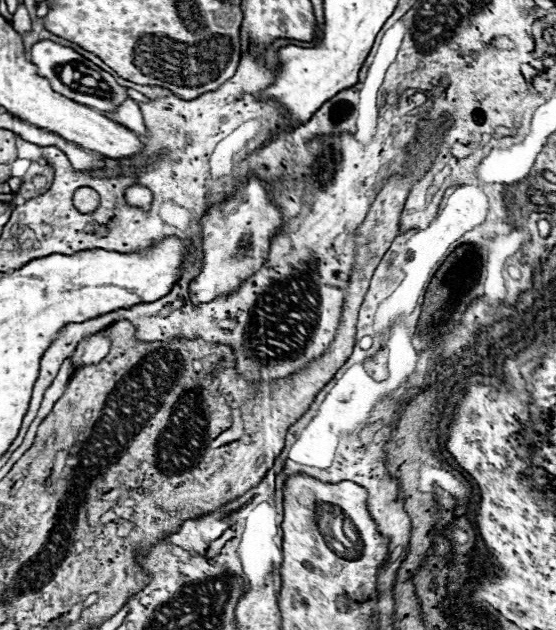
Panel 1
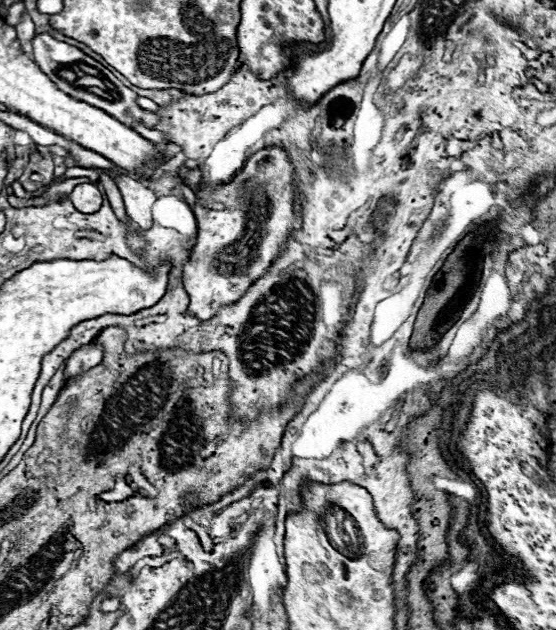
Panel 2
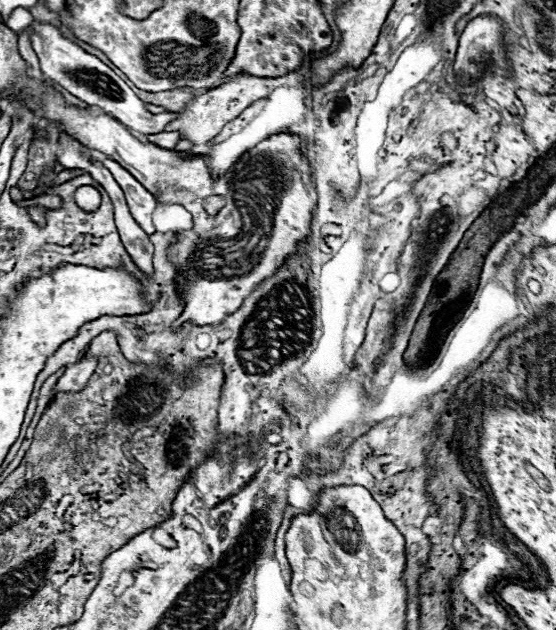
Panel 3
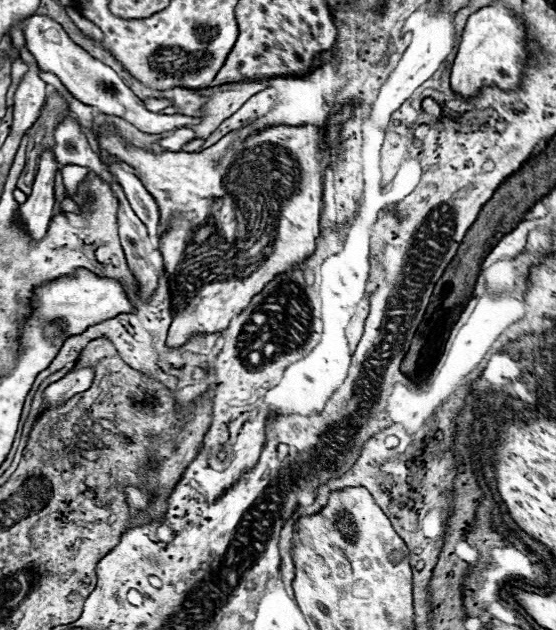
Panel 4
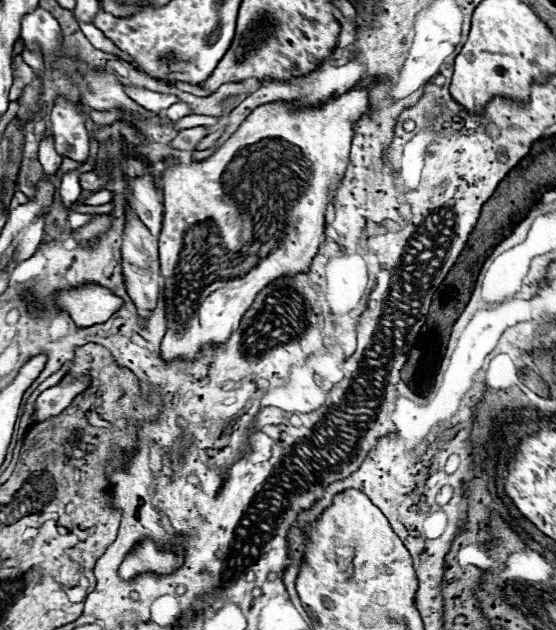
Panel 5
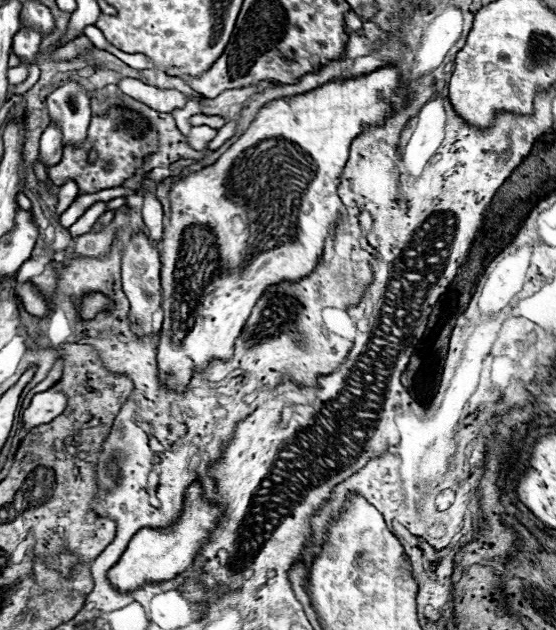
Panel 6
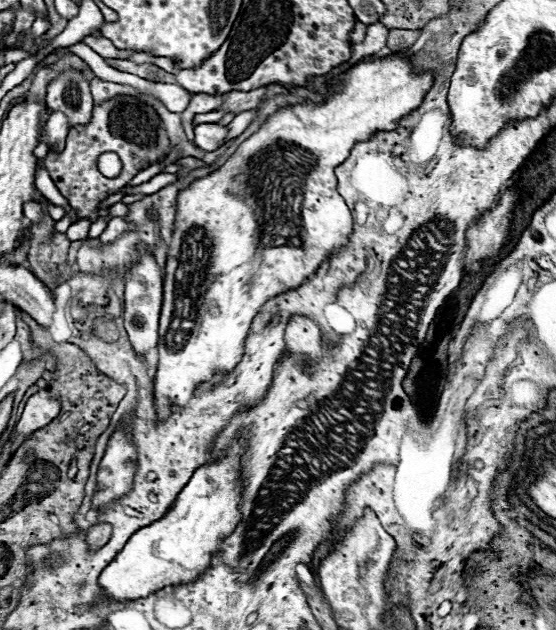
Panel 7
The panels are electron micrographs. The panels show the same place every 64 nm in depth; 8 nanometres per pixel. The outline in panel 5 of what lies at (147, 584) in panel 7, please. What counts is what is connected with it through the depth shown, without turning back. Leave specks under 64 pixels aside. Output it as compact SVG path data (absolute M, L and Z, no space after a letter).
M146 540L146 542L140 542L140 546L122 562L120 576L128 580L130 576L136 576L138 572L166 574L166 572L172 572L180 564L182 564L180 554L158 550L152 540Z

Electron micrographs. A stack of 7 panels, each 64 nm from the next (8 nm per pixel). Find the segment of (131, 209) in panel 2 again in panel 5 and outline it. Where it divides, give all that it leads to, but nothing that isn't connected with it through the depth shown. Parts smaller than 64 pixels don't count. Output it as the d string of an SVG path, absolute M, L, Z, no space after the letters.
M153 170L146 176L128 180L130 182L130 200L134 202L134 210L154 236L160 234L160 226L162 226L162 204L158 202L158 192L154 188L157 175L158 171Z

